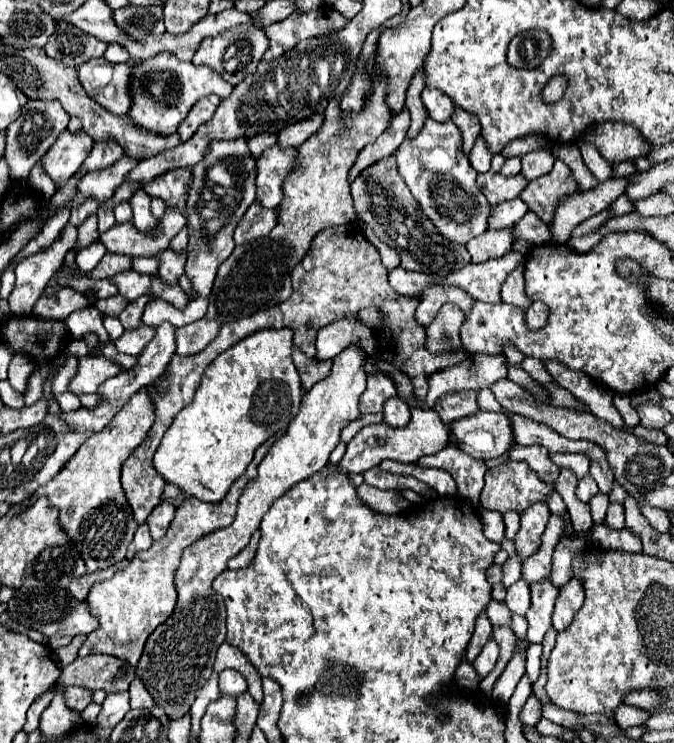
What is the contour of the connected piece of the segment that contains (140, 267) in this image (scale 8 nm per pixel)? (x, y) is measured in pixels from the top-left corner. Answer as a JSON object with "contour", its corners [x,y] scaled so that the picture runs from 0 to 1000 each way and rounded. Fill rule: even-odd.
{"contour":[[[203,346],[203,349],[197,349],[197,362],[206,365],[206,367],[233,370],[236,349],[233,349],[233,346]]]}

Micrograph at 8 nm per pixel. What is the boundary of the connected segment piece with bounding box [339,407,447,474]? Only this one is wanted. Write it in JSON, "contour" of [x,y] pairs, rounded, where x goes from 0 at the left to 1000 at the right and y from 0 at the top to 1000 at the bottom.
{"contour":[[[608,548],[608,556],[610,567],[595,577],[583,577],[571,569],[539,575],[515,596],[513,608],[503,623],[504,633],[518,638],[539,637],[545,631],[559,629],[571,618],[583,618],[592,623],[613,623],[625,612],[642,612],[642,610],[654,607],[663,599],[663,575],[660,575],[660,569],[654,569],[654,561],[648,559],[648,553],[642,548],[639,550]]]}

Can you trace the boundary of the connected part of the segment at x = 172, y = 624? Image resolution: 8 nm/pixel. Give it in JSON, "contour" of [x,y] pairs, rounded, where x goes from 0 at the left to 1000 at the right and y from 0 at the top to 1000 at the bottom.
{"contour":[[[518,464],[494,483],[488,507],[467,515],[461,526],[450,532],[447,553],[381,626],[381,642],[364,653],[346,704],[292,725],[272,742],[269,760],[260,771],[263,814],[251,833],[221,855],[200,898],[203,911],[227,935],[230,949],[242,952],[251,968],[266,968],[280,960],[292,930],[316,906],[322,871],[334,863],[334,812],[322,798],[316,809],[316,779],[334,769],[337,755],[369,731],[399,680],[485,626],[491,607],[503,596],[503,580],[533,559],[533,534],[542,526],[545,510],[542,483],[545,478],[533,464]]]}

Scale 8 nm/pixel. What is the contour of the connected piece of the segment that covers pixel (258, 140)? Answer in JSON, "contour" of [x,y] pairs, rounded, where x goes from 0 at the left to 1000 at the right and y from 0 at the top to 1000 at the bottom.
{"contour":[[[378,182],[375,187],[369,187],[369,201],[372,201],[375,211],[384,211],[390,206],[390,201],[396,201],[408,192],[411,192],[411,182]]]}

